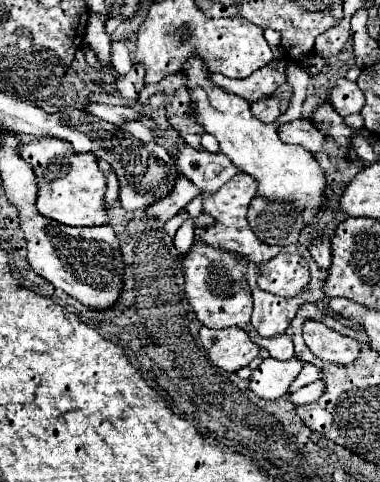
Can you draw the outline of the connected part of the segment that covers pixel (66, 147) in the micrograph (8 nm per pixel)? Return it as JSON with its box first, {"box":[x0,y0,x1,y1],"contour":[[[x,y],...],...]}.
{"box":[19,139,109,225],"contour":[[[35,139],[21,147],[19,155],[33,167],[37,177],[37,211],[43,217],[55,219],[63,225],[105,225],[109,223],[107,209],[103,207],[105,177],[97,167],[91,153],[75,153],[67,141],[61,139]]]}

